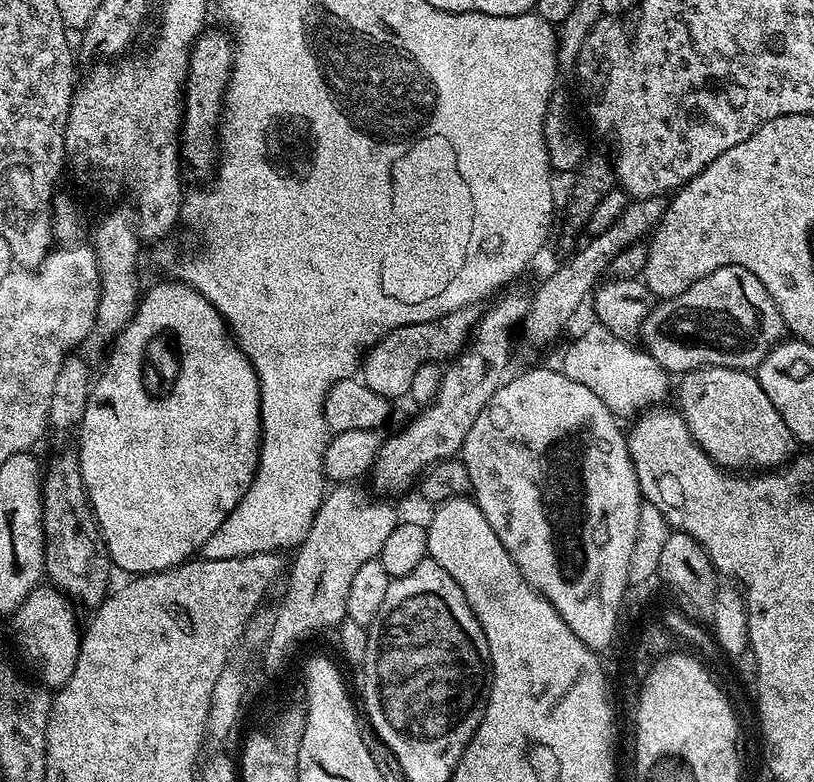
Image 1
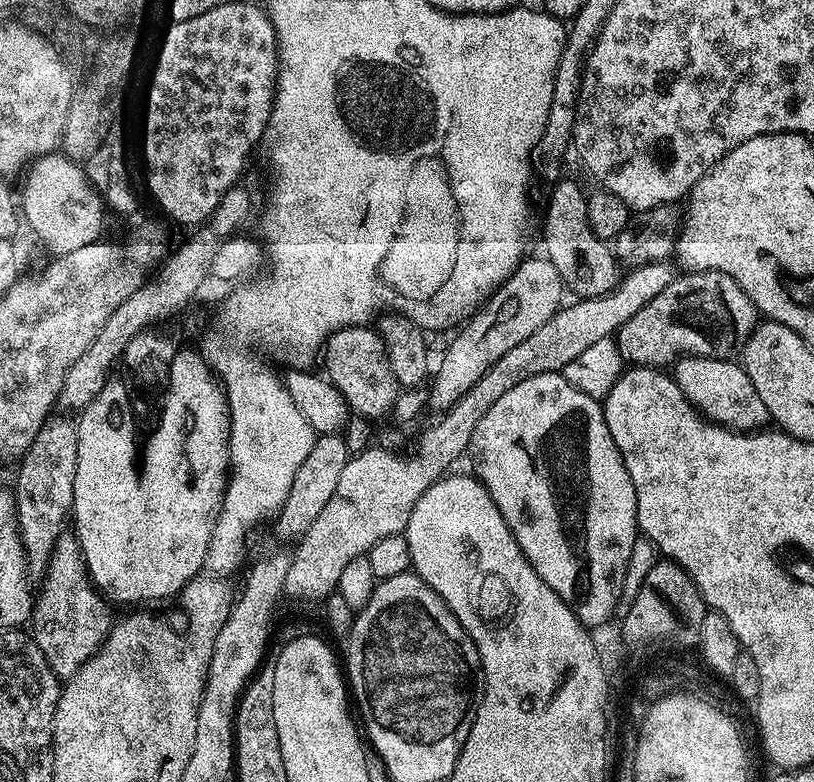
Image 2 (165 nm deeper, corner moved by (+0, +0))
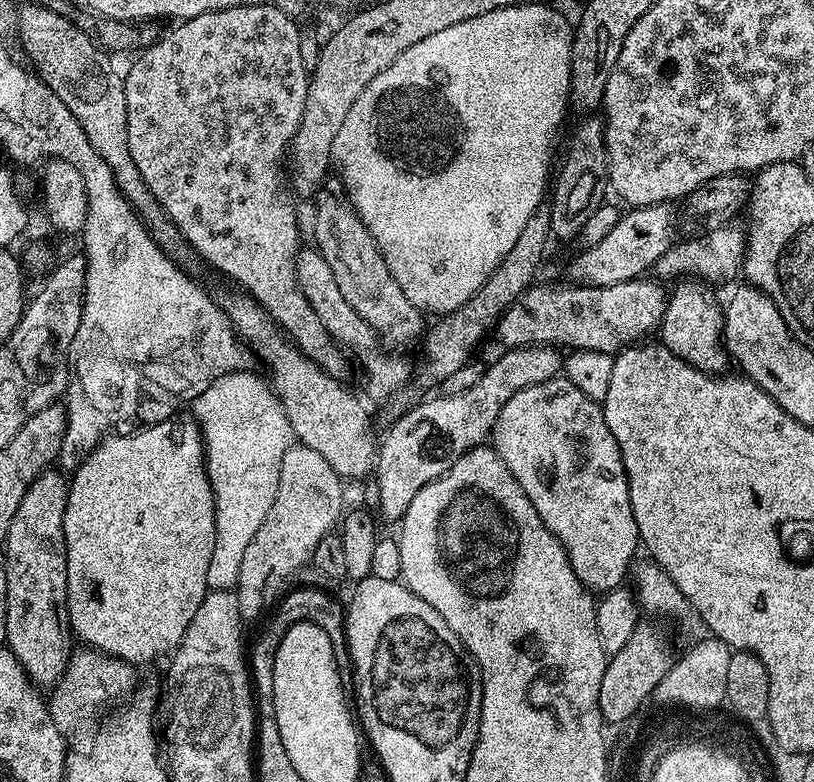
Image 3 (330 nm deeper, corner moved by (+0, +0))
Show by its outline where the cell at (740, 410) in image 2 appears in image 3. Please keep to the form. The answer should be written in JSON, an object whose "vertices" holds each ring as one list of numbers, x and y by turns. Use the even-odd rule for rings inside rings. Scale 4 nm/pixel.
{"vertices":[[680,282,673,292,669,291,666,296,664,306,664,320,660,323,658,329,659,343,666,345,678,358,682,358,682,362,686,362,690,366,694,366,703,372,711,372,713,374,724,374,729,371,730,357,728,349,724,347,722,333,724,330,724,308,716,301,716,296,711,287,704,282]]}

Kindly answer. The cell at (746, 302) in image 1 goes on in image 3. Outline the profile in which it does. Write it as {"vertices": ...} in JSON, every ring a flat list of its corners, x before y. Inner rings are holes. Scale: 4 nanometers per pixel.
{"vertices":[[641,278,638,280,631,280,630,282,618,282,618,286,594,286,591,288,588,284,582,284,579,286,573,286,571,283,563,282,564,284,552,284,549,288,539,288,539,286,533,286,526,289,518,299,512,303,507,310,500,315,500,319,497,320,494,329,494,336,504,343,505,349,509,348,525,348,528,344,551,344,553,346,565,346,569,349,575,350,577,348,585,348,586,350,598,350,599,352,611,352,613,354,624,351,625,348,631,348,633,344,641,343,645,338,659,329,660,323,664,320,664,306,666,303,665,289,660,289,661,285,657,283,655,279,648,280,649,278]]}

